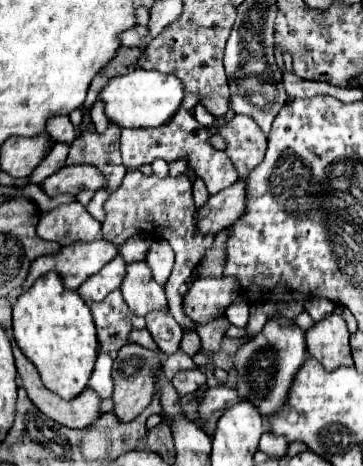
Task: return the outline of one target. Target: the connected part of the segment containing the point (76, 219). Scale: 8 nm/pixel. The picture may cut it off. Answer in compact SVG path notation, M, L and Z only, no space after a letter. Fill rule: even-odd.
M79 202L61 204L41 214L41 220L37 224L37 234L43 240L51 240L61 246L73 244L77 240L95 240L99 238L99 232L101 224Z

